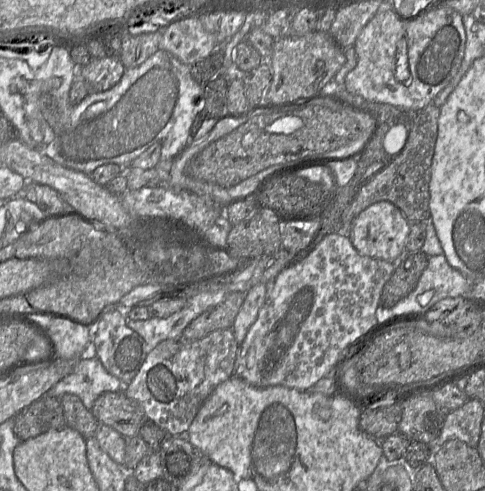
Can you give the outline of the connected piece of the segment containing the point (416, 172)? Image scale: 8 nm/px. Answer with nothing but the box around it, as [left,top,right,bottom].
[342,103,440,236]

